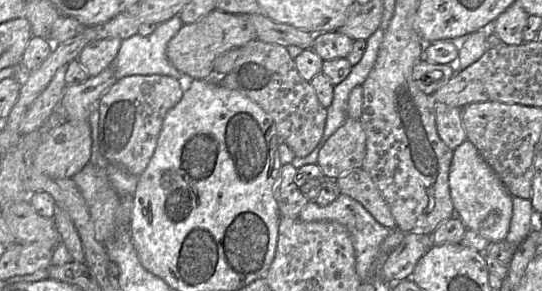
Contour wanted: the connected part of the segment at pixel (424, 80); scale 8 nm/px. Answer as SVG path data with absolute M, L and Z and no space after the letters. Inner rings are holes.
M419 60L412 69L415 85L425 94L432 95L444 86L455 74L450 64L431 63Z

